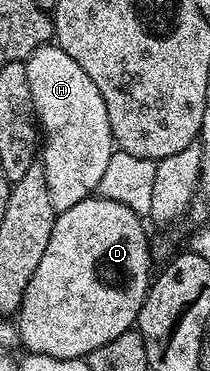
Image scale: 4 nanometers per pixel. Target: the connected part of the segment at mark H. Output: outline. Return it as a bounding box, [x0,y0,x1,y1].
[26,44,113,211]

